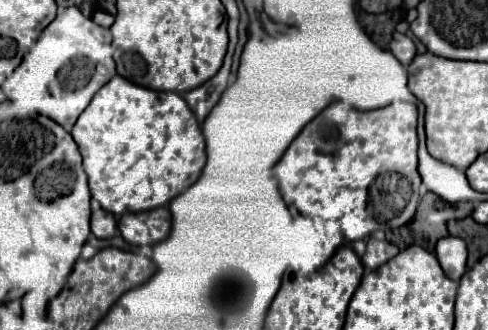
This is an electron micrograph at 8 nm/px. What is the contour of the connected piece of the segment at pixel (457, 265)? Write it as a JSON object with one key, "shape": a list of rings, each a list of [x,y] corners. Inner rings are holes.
{"shape":[[[444,237],[436,243],[436,257],[440,261],[440,267],[452,281],[460,281],[466,269],[466,243],[458,237]]]}

